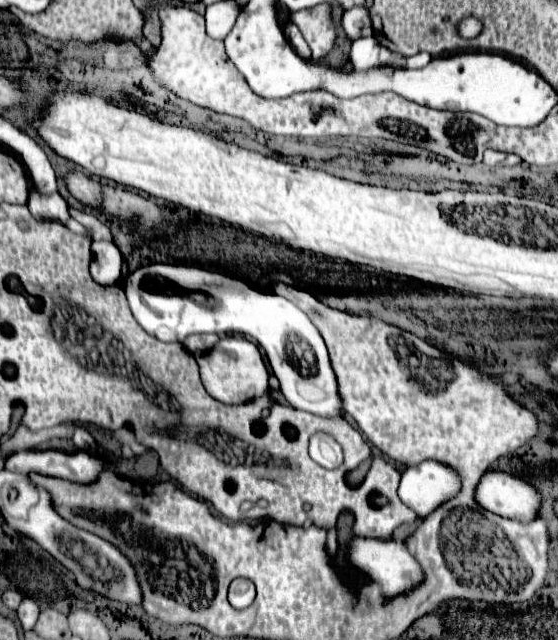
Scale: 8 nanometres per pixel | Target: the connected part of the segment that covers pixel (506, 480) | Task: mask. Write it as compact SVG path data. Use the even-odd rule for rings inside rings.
M487 471L483 481L479 481L477 499L481 507L487 507L487 511L495 511L497 515L521 521L537 519L539 491L535 491L521 477L501 471Z

